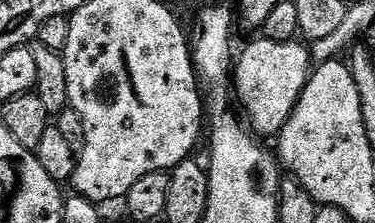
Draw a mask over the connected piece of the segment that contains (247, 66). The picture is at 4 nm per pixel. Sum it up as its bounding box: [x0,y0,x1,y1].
[232,38,312,137]

